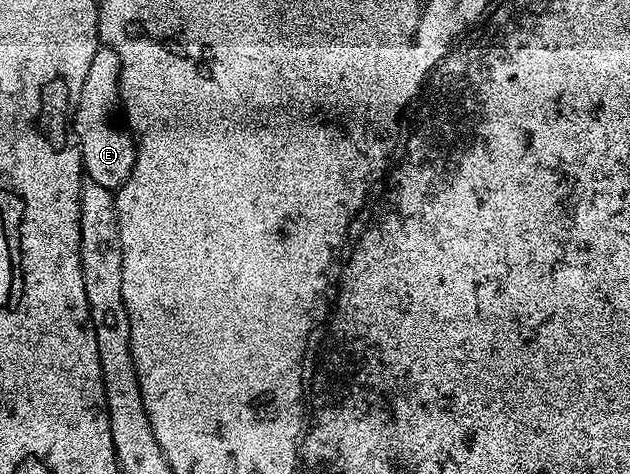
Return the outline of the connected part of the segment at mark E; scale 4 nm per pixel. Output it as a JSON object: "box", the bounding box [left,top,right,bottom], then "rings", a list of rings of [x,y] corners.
{"box":[72,46,136,191],"rings":[[[108,46],[96,49],[72,115],[73,133],[80,146],[81,166],[85,174],[102,187],[113,191],[129,178],[136,162],[135,140],[125,128],[120,129],[114,125],[114,119],[120,111],[120,77],[118,55]]]}

